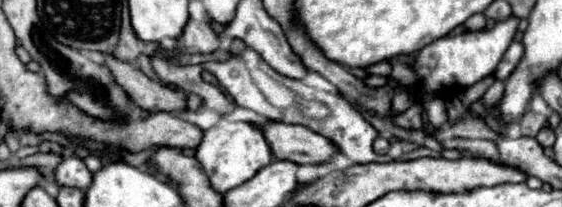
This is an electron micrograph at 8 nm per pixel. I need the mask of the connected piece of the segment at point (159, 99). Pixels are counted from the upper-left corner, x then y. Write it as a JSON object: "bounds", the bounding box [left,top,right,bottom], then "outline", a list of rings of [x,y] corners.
{"bounds":[105,55,185,113],"outline":[[[105,55],[105,67],[113,73],[115,83],[127,93],[127,97],[149,113],[157,111],[185,111],[185,93],[169,89],[151,81],[135,65],[121,61],[113,55]]]}

